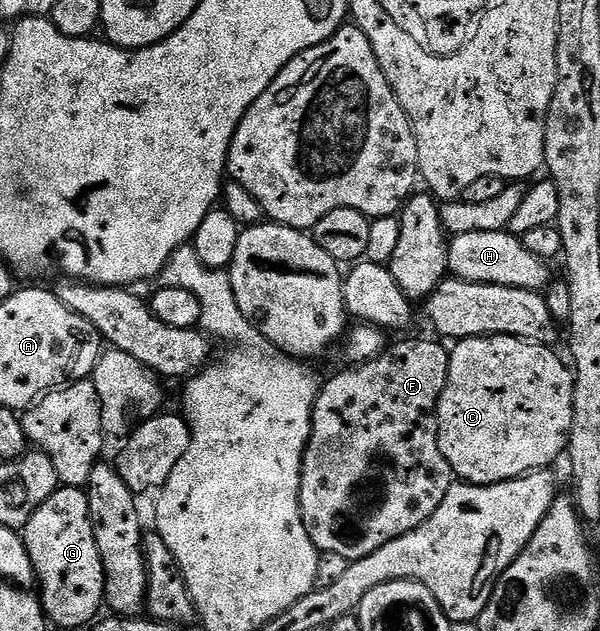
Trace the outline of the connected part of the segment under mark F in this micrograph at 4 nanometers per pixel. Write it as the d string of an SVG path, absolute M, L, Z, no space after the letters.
M406 339L403 343L391 342L385 351L381 351L375 359L367 363L342 369L339 375L334 375L325 384L321 384L318 396L314 398L314 412L312 413L312 425L310 426L310 442L306 444L306 452L302 458L302 480L300 481L300 509L302 510L302 524L308 533L308 537L318 548L319 552L340 553L340 557L349 559L363 559L368 553L376 553L388 541L396 541L404 533L416 529L444 501L452 482L452 472L448 461L440 453L438 448L438 433L436 430L436 412L438 398L448 377L448 365L450 364L450 351L442 348L440 344L433 343L430 339Z

